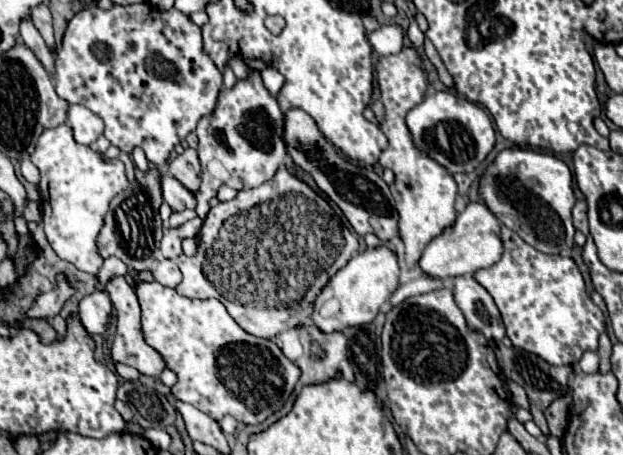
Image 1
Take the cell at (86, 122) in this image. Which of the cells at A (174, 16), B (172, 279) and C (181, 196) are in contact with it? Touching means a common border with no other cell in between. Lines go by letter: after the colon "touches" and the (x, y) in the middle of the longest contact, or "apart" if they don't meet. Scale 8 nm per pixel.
A: touches (93, 114)
B: apart
C: apart

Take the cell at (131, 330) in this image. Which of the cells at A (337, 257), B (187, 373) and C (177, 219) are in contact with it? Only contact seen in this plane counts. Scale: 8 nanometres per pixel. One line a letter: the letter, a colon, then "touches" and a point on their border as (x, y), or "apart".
A: apart
B: touches (141, 329)
C: apart

